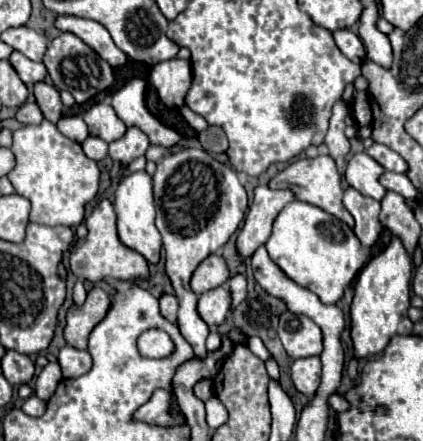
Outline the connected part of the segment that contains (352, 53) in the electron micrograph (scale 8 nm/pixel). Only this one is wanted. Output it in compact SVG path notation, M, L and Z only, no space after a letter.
M334 30L332 36L334 36L336 46L342 50L342 54L346 58L350 58L356 64L362 64L362 60L364 60L364 44L360 42L360 38L356 38L354 32L350 32L350 30Z

